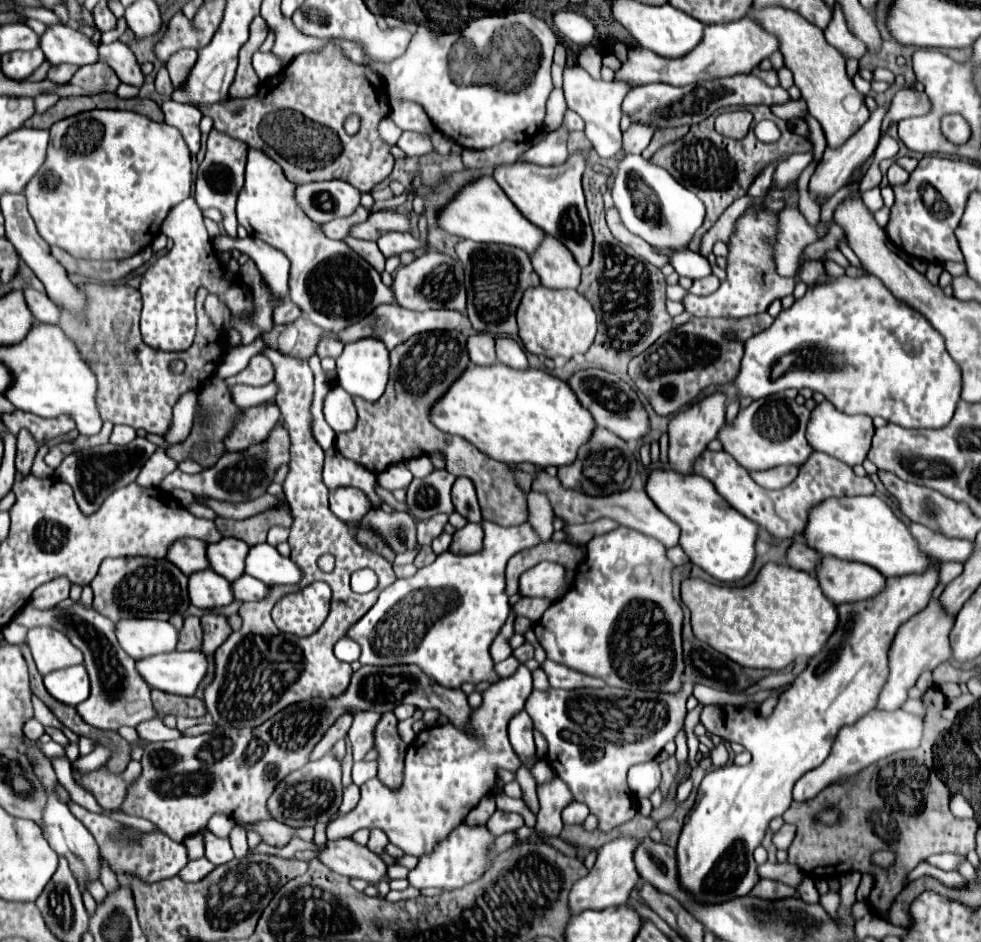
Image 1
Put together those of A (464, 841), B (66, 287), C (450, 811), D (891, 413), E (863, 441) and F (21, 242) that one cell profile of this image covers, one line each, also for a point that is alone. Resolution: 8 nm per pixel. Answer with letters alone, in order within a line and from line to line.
A
B F
C
D
E

